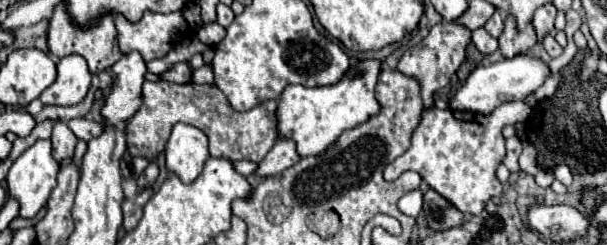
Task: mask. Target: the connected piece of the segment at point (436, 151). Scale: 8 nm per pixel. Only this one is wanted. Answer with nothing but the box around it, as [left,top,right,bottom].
[383,101,531,215]

